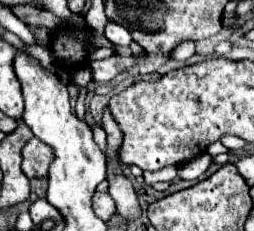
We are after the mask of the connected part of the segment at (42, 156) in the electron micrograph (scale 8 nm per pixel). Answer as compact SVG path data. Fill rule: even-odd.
M31 138L23 146L23 172L27 178L47 176L47 168L53 160L53 152L47 144L43 144L37 138Z

